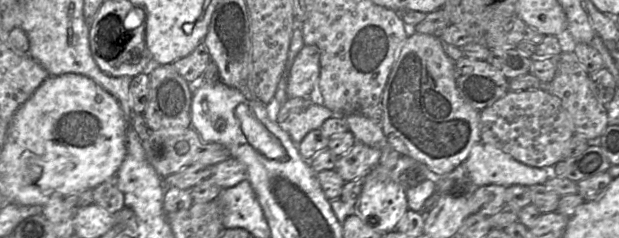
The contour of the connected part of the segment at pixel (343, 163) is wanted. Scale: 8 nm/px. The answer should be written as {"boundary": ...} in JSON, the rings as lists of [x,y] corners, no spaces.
{"boundary":[[[356,142],[344,155],[338,157],[334,170],[345,182],[358,179],[376,167],[383,153],[361,142]]]}

